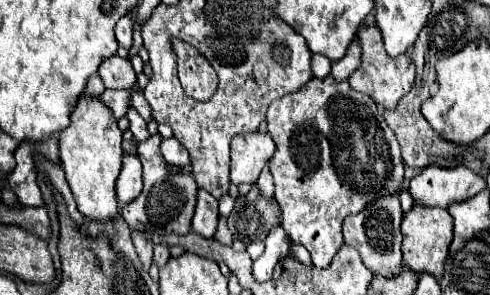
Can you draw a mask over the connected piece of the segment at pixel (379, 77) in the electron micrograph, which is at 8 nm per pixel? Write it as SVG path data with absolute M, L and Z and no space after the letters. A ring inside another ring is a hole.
M376 25L360 27L358 43L362 49L362 59L360 59L360 67L348 77L348 83L354 87L354 91L360 91L360 93L366 93L368 97L372 97L380 107L394 109L396 103L400 101L400 97L412 89L412 83L416 79L416 69L414 69L412 59L406 53L398 55L396 59L388 57L384 51L380 29Z

